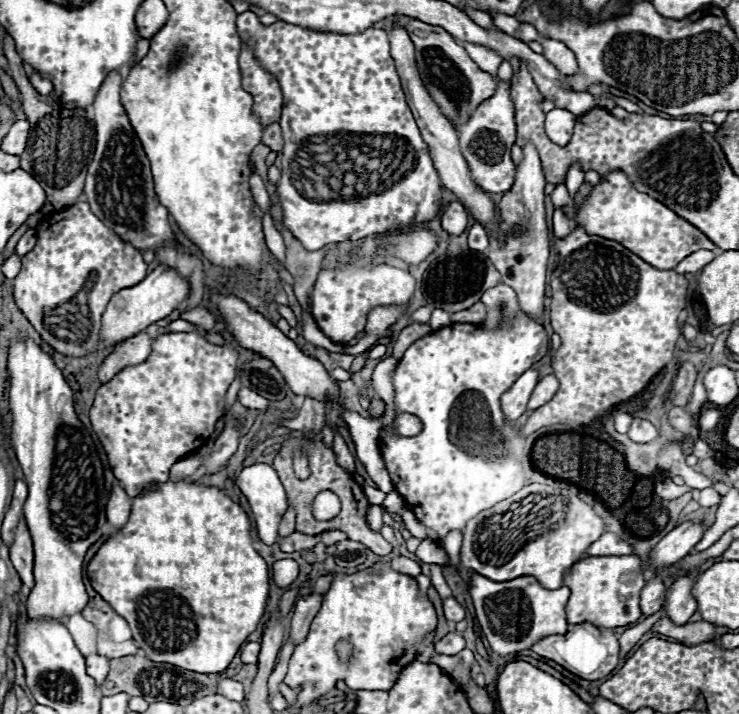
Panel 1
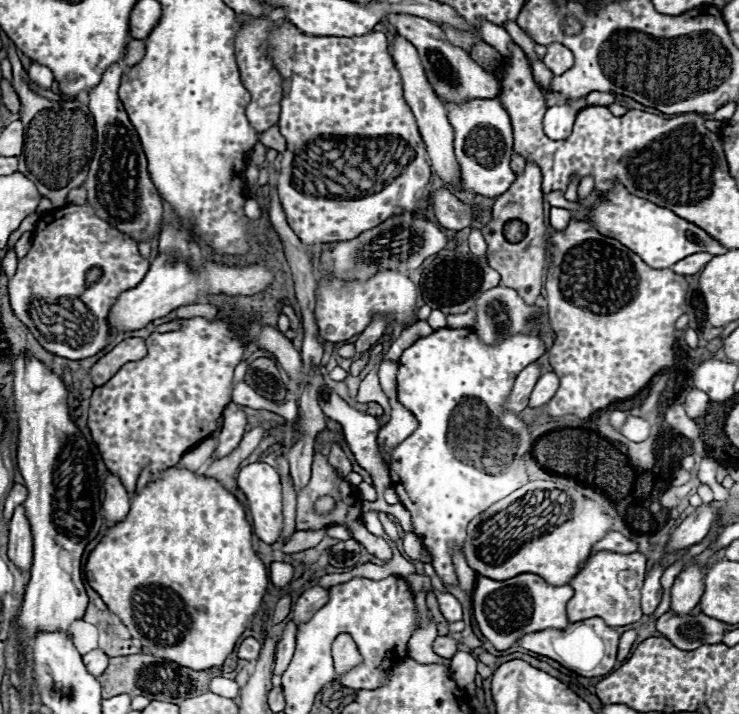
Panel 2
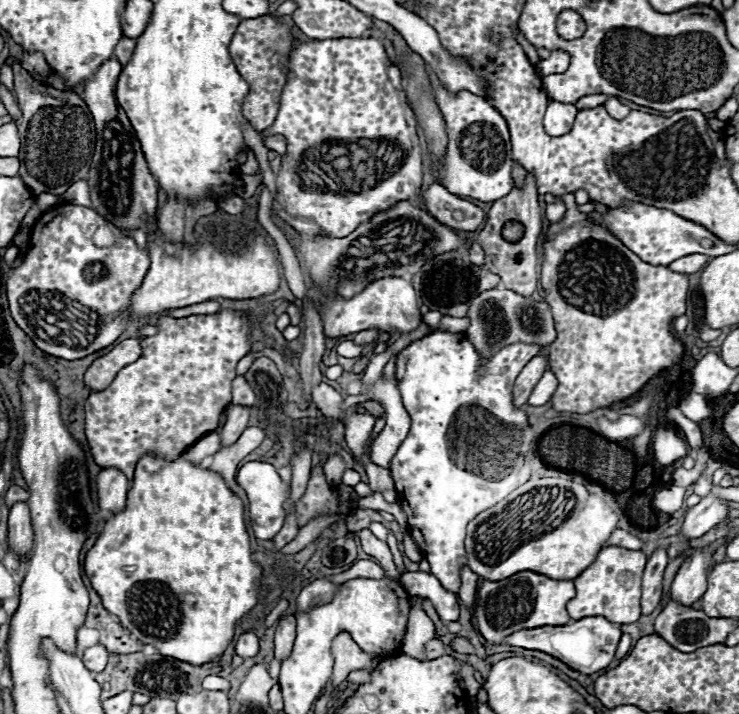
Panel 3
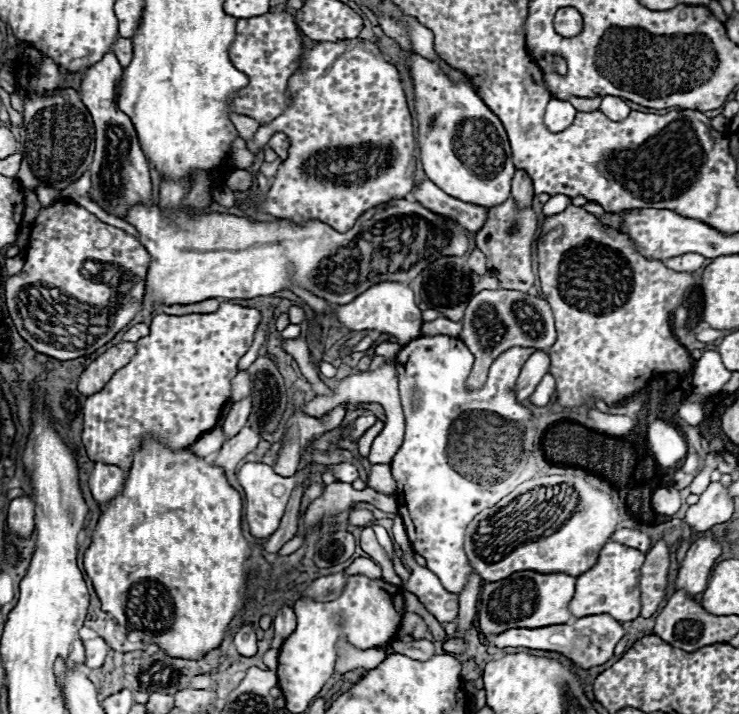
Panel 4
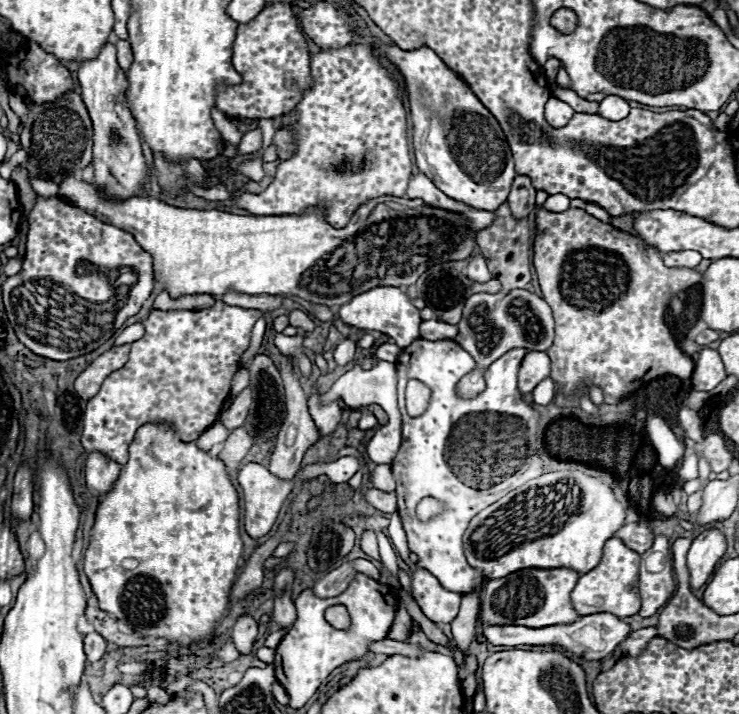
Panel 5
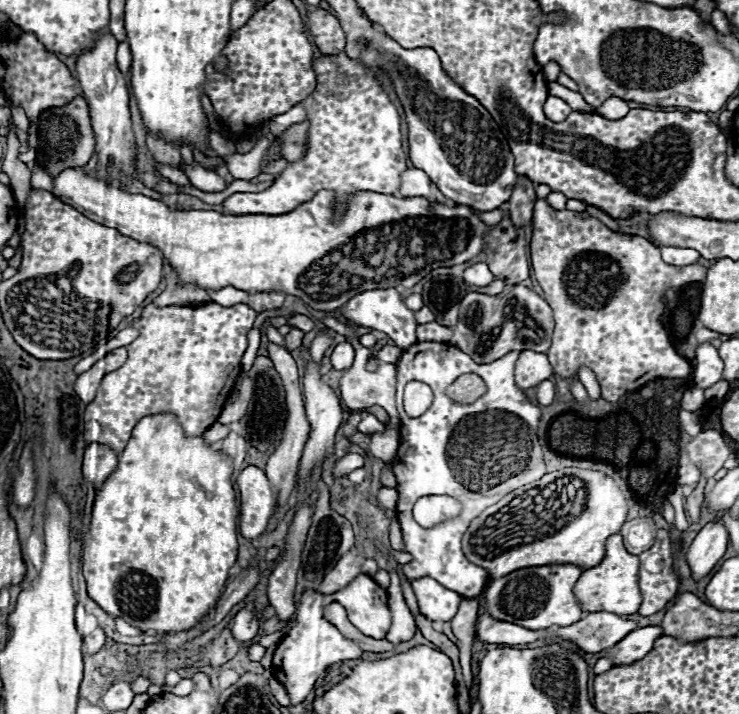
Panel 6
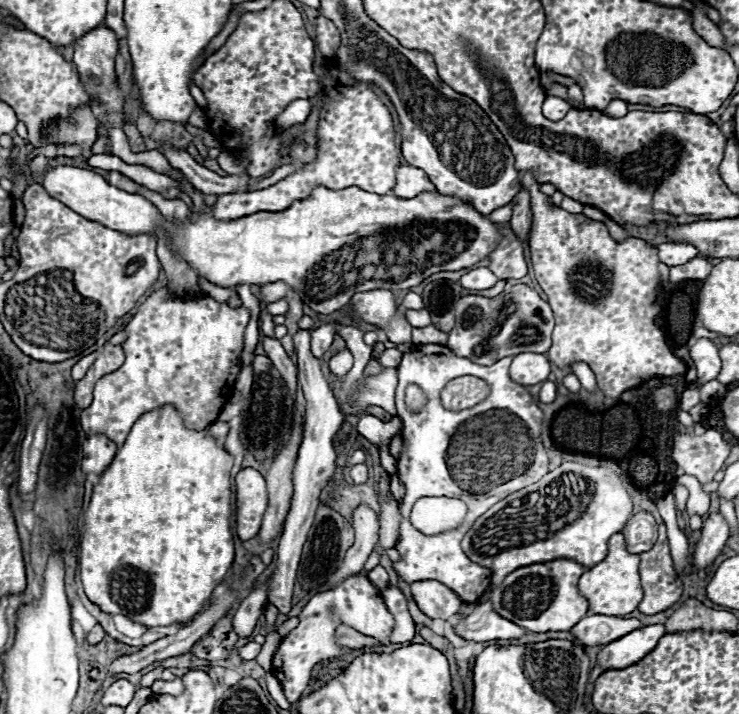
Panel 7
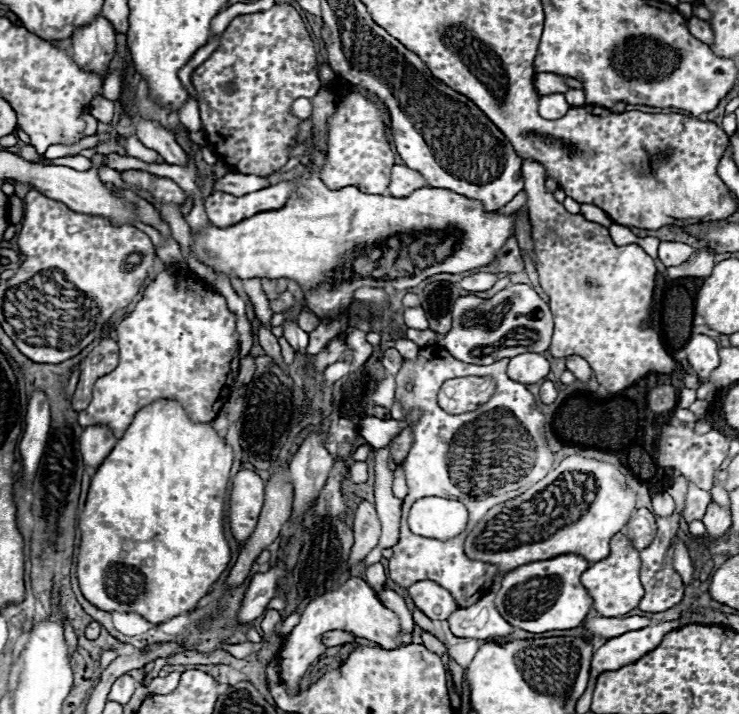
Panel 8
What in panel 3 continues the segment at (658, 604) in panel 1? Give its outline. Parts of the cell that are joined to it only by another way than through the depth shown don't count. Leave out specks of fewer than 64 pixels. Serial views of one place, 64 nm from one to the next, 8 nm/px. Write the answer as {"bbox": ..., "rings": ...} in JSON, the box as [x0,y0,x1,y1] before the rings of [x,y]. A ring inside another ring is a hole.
{"bbox":[642,550,668,614],"rings":[[[656,550],[646,564],[642,578],[642,614],[650,614],[662,596],[662,574],[668,564],[666,550]]]}

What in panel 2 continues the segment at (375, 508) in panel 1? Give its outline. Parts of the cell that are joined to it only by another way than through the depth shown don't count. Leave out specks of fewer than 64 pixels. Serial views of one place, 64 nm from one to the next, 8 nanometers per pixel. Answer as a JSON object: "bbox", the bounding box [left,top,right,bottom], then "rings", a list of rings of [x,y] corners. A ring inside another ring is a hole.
{"bbox":[363,511,384,537],"rings":[[[369,511],[363,513],[363,521],[366,528],[374,535],[382,537],[384,534],[384,528],[379,521],[377,511]]]}

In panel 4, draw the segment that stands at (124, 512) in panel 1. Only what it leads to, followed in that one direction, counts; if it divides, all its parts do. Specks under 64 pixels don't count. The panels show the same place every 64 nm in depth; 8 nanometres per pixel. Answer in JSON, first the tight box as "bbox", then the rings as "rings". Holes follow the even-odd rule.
{"bbox":[90,462,126,506],"rings":[[[96,462],[90,474],[90,490],[92,490],[94,500],[100,506],[110,504],[124,490],[124,478],[126,474],[122,468]]]}

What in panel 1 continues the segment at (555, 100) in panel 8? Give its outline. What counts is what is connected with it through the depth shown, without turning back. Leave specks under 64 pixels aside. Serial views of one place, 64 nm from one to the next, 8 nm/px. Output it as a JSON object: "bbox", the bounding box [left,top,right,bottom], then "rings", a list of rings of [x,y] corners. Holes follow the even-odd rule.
{"bbox":[546,108,576,146],"rings":[[[554,108],[546,114],[546,134],[558,146],[566,146],[570,142],[574,124],[576,124],[576,116],[568,110]]]}

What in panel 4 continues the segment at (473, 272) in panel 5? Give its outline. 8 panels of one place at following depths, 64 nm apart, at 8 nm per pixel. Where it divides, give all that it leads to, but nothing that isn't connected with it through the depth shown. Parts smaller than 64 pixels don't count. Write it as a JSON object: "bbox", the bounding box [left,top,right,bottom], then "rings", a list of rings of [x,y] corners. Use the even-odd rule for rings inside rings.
{"bbox":[468,248,486,274],"rings":[[[474,248],[474,250],[470,252],[468,264],[470,264],[472,272],[478,272],[478,274],[486,274],[486,258],[484,258],[484,254],[482,254],[478,248]]]}

